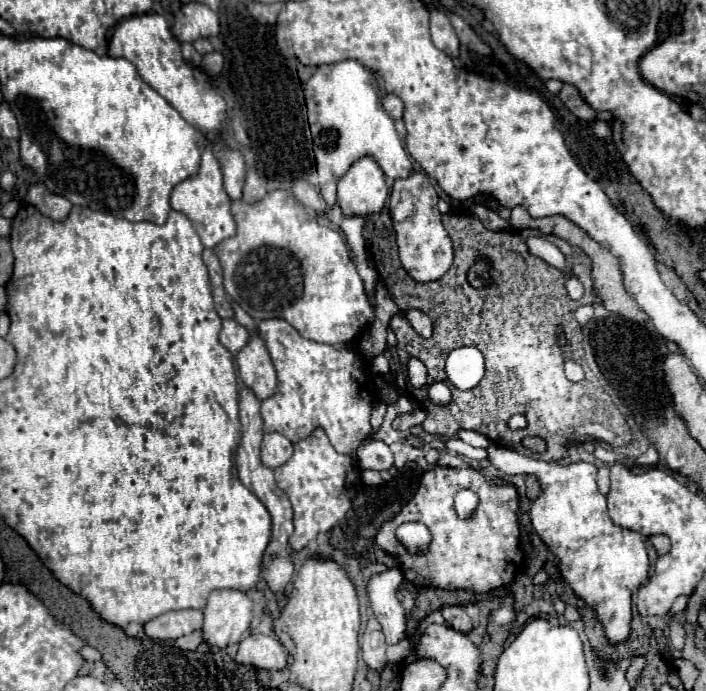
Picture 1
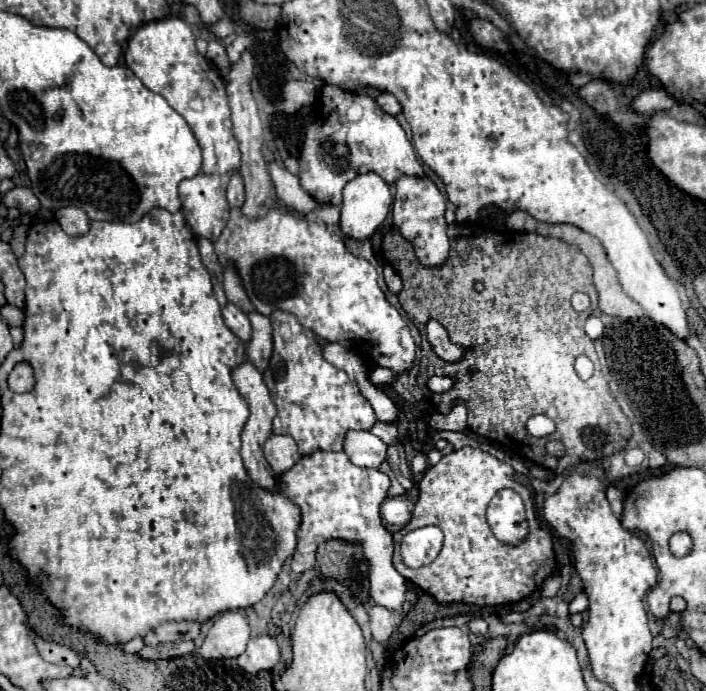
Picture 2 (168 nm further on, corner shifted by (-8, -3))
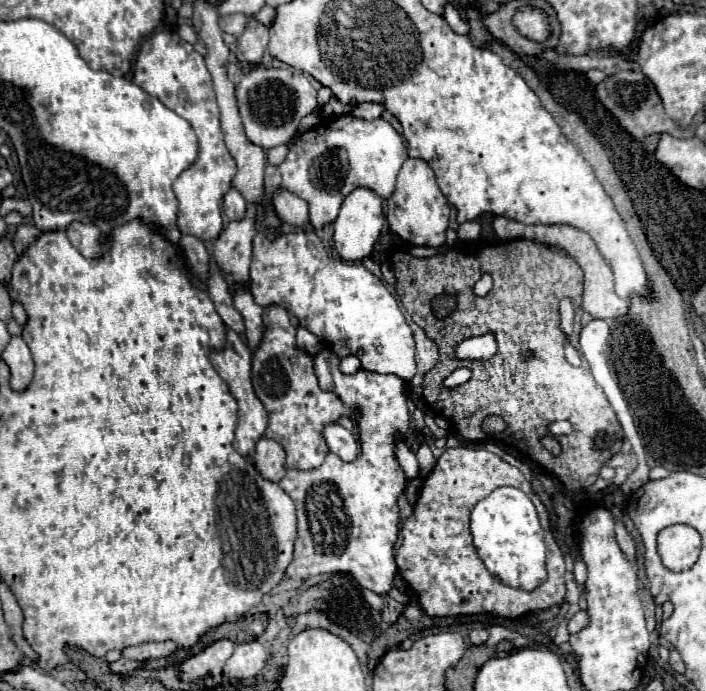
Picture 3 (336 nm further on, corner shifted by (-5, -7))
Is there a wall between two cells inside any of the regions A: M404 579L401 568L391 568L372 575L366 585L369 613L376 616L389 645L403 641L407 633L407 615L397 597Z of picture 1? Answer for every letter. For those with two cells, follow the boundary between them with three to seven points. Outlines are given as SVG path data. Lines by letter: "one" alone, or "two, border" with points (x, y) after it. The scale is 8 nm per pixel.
A: one

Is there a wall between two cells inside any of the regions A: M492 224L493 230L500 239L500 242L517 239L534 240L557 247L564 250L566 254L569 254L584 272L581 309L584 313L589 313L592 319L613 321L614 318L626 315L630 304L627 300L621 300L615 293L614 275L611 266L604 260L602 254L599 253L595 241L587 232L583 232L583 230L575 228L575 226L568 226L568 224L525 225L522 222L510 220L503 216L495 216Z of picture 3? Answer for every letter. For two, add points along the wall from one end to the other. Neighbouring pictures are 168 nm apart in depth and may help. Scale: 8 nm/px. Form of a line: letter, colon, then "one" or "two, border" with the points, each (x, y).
A: one

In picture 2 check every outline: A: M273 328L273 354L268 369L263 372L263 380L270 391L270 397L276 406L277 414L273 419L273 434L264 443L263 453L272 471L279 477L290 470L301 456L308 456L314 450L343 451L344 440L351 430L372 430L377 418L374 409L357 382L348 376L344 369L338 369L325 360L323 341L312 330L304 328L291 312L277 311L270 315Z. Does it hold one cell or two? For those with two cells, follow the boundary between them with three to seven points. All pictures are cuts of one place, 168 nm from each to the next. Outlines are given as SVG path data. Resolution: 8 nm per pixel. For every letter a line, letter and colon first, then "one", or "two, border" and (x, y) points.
A: two, border (273, 433), (289, 435), (295, 441), (297, 451), (301, 455)

